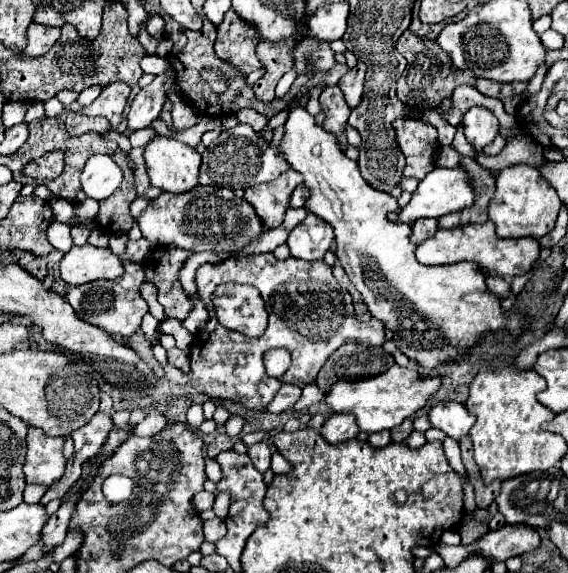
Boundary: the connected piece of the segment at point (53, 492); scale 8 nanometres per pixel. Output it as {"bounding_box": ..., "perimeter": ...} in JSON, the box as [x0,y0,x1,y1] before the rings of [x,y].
{"bounding_box":[41,411,113,505],"perimeter":[[[99,411],[99,413],[95,413],[95,417],[87,425],[83,425],[71,433],[71,439],[75,443],[75,453],[71,455],[71,459],[67,463],[67,471],[59,479],[59,483],[51,485],[47,489],[47,493],[41,497],[43,505],[67,495],[67,491],[73,487],[73,483],[81,477],[81,463],[95,457],[101,451],[111,429],[113,429],[111,415]]]}

